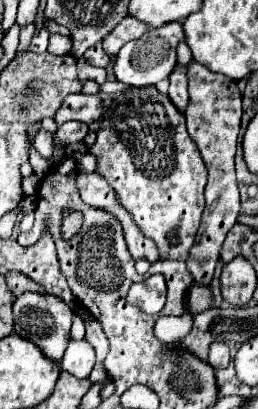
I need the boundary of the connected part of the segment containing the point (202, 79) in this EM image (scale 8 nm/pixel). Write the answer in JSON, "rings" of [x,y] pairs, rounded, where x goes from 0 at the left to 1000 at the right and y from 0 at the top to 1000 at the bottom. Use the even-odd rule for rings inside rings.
{"rings":[[[740,149],[725,159],[725,193],[733,193],[733,262],[717,271],[725,320],[733,335],[756,345],[756,355],[771,359],[787,399],[810,418],[810,443],[795,452],[802,506],[787,516],[787,540],[764,570],[764,589],[725,633],[725,658],[740,663],[764,692],[810,697],[826,682],[826,663],[872,575],[911,550],[926,526],[926,462],[911,443],[903,384],[911,384],[919,330],[934,306],[934,222],[903,193],[826,178],[810,174],[810,164],[764,149]]]}

